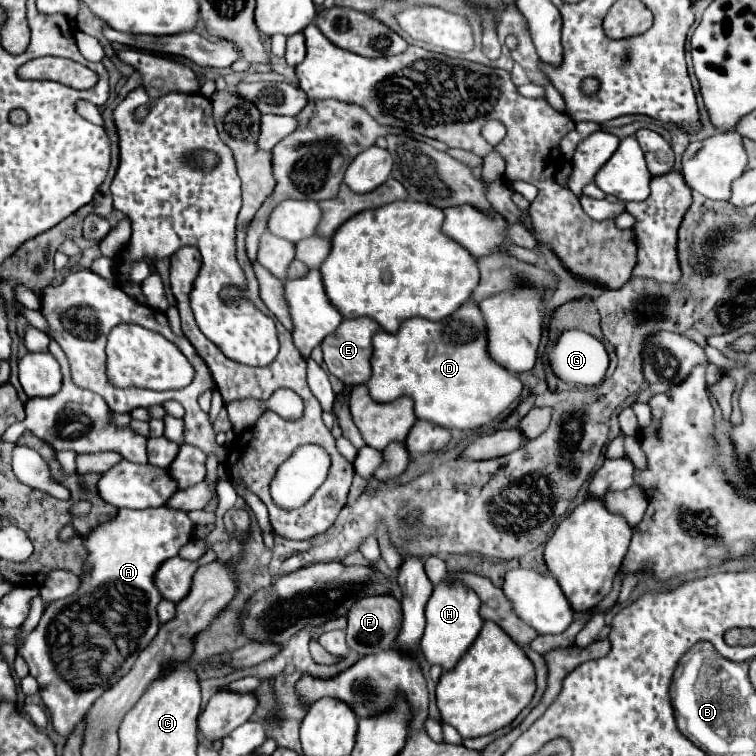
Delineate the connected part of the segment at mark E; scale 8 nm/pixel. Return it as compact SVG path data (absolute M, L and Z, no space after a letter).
M353 318L353 320L343 320L341 326L335 330L335 334L327 336L321 342L323 348L323 358L331 374L339 374L337 378L345 386L357 386L365 384L371 378L371 356L373 356L373 344L371 338L379 330L379 324L371 318Z

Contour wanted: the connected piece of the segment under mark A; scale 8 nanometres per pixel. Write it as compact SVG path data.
M121 508L117 518L97 526L85 540L89 558L85 562L85 574L81 576L81 590L65 600L51 602L39 622L39 626L17 646L17 654L29 664L31 676L39 682L39 694L49 708L51 722L61 736L69 736L75 724L87 714L93 702L123 678L139 652L155 638L161 622L157 618L157 604L163 600L153 576L159 566L179 554L187 544L187 512L173 508L147 508L129 510Z

